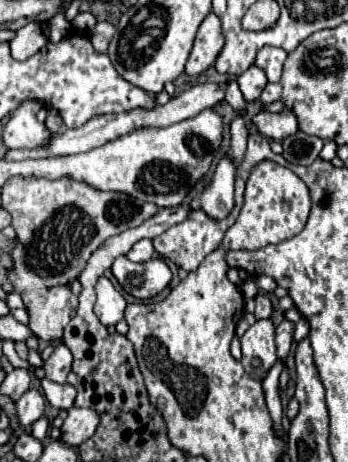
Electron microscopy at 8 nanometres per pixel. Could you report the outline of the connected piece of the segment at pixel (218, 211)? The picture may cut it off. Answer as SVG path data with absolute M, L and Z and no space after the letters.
M223 158L217 164L211 184L203 190L203 194L199 198L201 210L211 220L223 220L233 210L233 206L235 206L233 186L235 186L235 166L233 166L231 158Z

